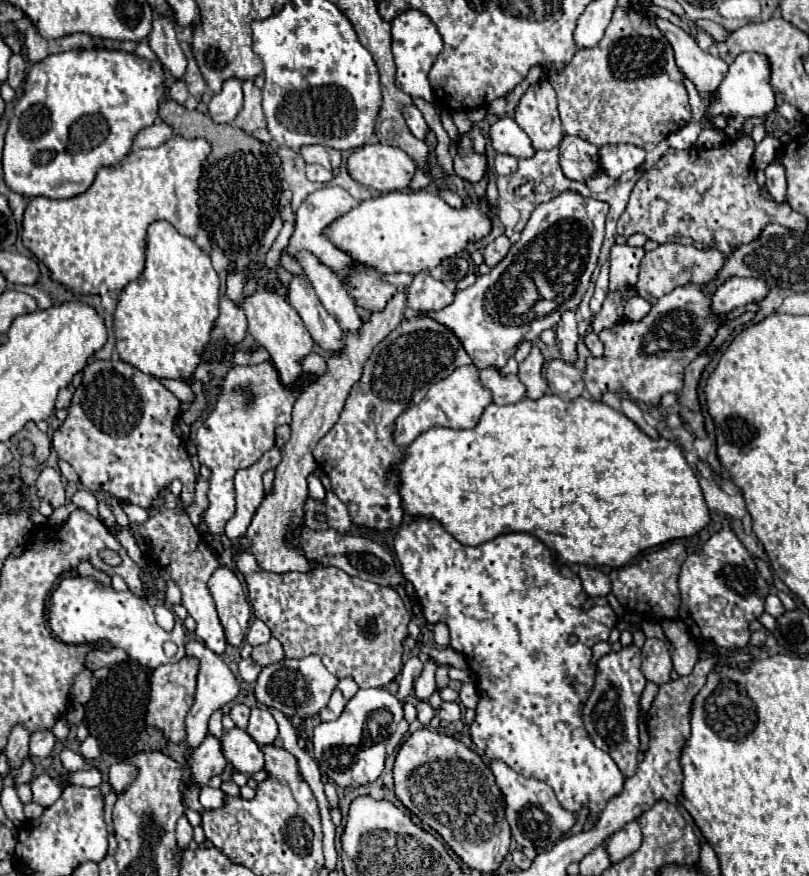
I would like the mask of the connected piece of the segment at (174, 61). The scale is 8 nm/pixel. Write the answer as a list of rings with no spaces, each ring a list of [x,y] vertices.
[[[154,13],[154,23],[152,23],[152,33],[148,37],[148,43],[150,43],[152,51],[158,55],[160,63],[176,79],[182,79],[182,75],[186,71],[186,59],[176,41],[176,25],[170,17]]]

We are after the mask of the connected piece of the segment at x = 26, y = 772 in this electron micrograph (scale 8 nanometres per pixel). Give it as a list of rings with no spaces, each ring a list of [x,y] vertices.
[[[26,757],[24,763],[20,765],[20,769],[12,773],[12,777],[14,777],[14,787],[24,785],[24,783],[32,783],[32,773],[34,773],[34,763],[32,763],[30,757]]]

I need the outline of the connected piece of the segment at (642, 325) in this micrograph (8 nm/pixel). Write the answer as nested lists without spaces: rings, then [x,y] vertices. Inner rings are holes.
[[[706,285],[676,287],[658,299],[642,321],[622,321],[600,333],[604,357],[590,357],[584,383],[592,399],[600,401],[602,393],[624,387],[634,399],[658,405],[664,393],[678,393],[684,385],[684,367],[694,361],[714,341],[722,327],[720,315],[712,311],[712,293]]]

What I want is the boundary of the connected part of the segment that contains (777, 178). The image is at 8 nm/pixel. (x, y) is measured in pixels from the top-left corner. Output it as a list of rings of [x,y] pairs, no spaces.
[[[770,163],[766,167],[766,189],[776,203],[786,201],[786,177],[780,163]]]

